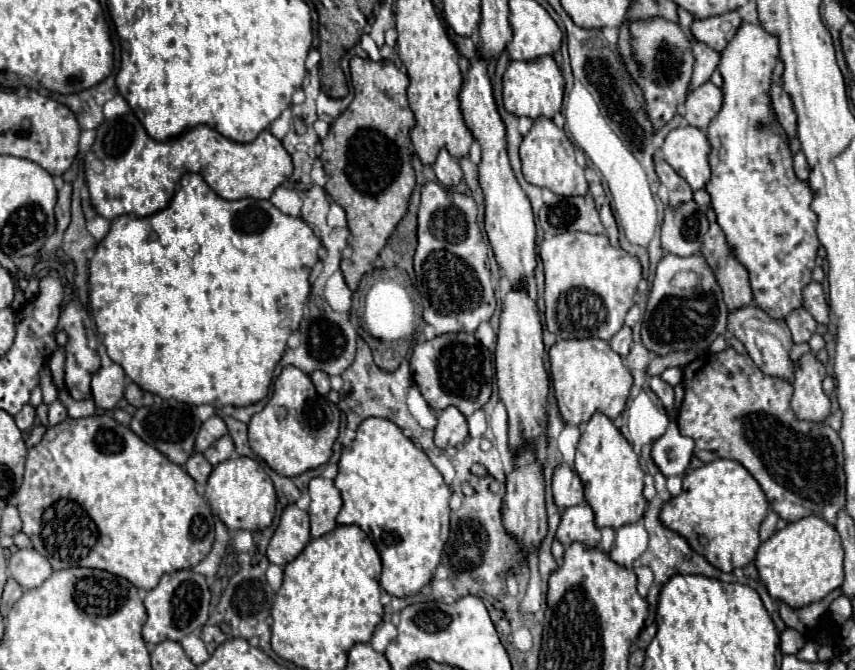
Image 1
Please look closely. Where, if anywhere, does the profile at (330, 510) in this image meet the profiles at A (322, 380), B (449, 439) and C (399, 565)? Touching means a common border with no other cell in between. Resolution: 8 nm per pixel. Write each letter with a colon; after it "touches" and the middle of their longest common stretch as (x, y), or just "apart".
A: apart
B: apart
C: touches (341, 500)

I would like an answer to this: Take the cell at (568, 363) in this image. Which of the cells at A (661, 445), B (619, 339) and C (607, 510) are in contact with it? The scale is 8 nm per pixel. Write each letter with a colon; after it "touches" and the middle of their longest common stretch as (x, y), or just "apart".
A: apart
B: touches (615, 351)
C: touches (598, 412)

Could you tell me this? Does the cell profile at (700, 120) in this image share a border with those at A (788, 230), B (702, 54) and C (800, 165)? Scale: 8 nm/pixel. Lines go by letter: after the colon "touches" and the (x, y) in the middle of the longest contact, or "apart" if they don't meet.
A: touches (719, 109)
B: touches (698, 86)
C: apart

